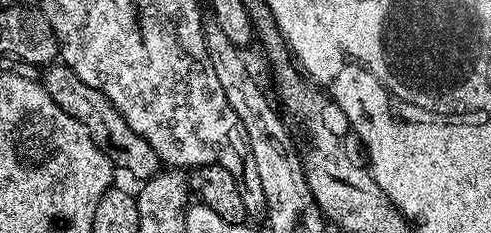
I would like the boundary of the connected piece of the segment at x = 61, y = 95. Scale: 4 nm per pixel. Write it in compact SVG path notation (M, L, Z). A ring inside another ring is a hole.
M52 63L46 66L42 73L41 83L49 99L53 99L53 103L57 103L57 107L61 107L65 115L77 119L77 123L81 123L81 127L89 131L93 143L97 143L97 147L110 159L116 170L124 169L129 176L136 177L136 182L139 183L148 181L160 172L161 162L157 151L153 151L153 147L149 147L149 143L145 143L145 139L141 139L141 135L137 135L137 131L133 131L133 127L125 123L121 111L117 111L117 107L109 98L101 95L97 87L81 83L81 79L77 79L74 71L62 63Z

